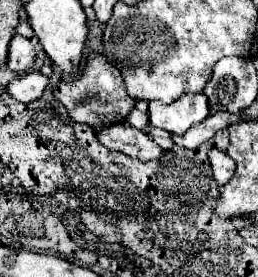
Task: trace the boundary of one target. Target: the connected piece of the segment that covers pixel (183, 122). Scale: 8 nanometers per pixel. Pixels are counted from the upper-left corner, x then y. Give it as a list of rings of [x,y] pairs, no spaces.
[[[186,93],[170,105],[152,101],[148,109],[148,117],[154,127],[180,135],[180,137],[192,125],[202,123],[208,115],[210,115],[210,107],[208,107],[208,99],[204,93],[194,93],[194,95]]]

